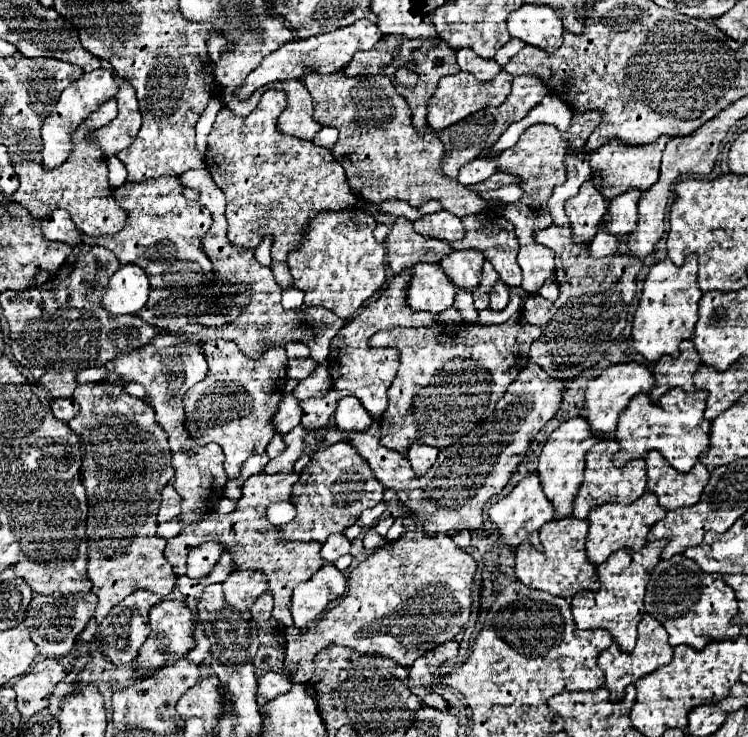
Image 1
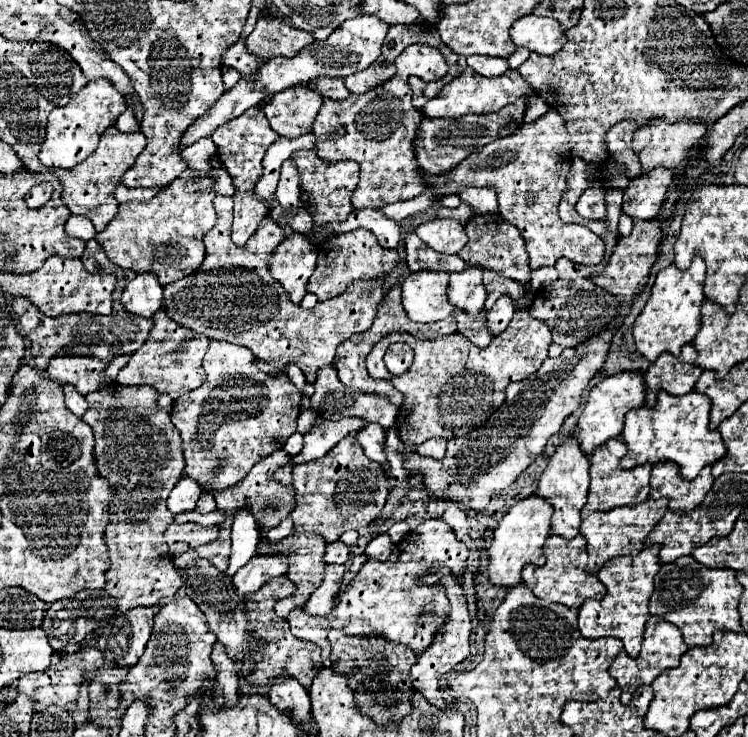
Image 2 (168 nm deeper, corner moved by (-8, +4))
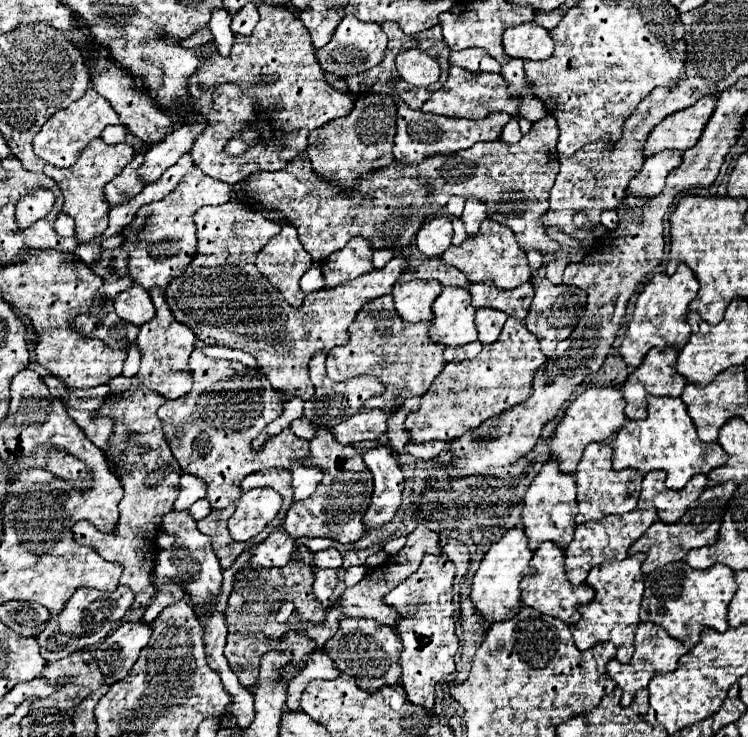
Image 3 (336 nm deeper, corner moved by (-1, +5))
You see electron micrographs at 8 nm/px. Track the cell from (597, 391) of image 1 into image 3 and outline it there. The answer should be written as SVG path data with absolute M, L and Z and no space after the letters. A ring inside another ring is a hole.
M589 386L583 394L577 396L577 400L573 400L565 412L565 416L559 420L553 438L549 442L551 448L551 458L559 462L559 470L563 474L573 474L583 448L591 442L603 442L609 436L613 436L617 432L617 428L621 428L625 424L625 404L623 404L623 392L619 392L619 388L615 386L607 386L607 388L595 388Z

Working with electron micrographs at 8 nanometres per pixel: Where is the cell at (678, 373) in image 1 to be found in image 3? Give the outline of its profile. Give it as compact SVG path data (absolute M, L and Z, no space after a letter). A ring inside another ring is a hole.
M651 348L639 368L629 374L621 386L627 402L625 416L629 420L641 420L647 416L647 394L653 396L681 396L687 382L675 372L677 352Z

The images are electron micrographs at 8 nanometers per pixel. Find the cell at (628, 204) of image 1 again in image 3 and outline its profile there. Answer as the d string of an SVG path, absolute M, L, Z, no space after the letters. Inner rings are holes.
M659 152L645 158L643 168L635 176L635 180L631 180L627 192L635 192L637 196L657 196L665 186L667 174L675 170L681 160L683 152Z

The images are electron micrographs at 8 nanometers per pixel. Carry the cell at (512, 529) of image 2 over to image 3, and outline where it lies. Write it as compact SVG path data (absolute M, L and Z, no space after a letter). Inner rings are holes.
M521 526L509 530L497 544L489 548L485 558L481 560L481 566L473 578L473 590L471 600L475 604L477 614L481 614L487 622L501 622L513 618L521 610L521 588L519 582L523 576L531 574L529 560L533 552L527 548L527 536Z

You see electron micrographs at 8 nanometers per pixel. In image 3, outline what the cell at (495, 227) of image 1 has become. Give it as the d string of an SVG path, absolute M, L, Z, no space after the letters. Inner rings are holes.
M491 218L483 220L477 236L473 236L471 240L465 240L461 246L451 246L441 258L445 264L455 266L461 272L465 272L471 282L493 284L503 290L513 290L513 288L521 286L523 282L529 282L529 278L531 278L531 268L527 264L527 256L519 248L515 234L507 226L501 226L501 224L493 222Z

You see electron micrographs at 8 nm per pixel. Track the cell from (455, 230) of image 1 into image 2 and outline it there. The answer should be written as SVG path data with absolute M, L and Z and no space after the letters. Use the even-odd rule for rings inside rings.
M432 219L416 227L418 237L434 251L440 253L458 253L468 237L464 225L456 219Z

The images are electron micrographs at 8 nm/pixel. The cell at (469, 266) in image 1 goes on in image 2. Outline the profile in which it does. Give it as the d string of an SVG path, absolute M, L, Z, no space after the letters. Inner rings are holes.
M468 265L464 271L450 273L448 299L458 309L478 315L486 301L486 287L482 283L482 269Z

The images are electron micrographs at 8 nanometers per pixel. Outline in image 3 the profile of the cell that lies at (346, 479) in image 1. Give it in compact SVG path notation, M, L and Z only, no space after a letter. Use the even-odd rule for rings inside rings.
M317 428L311 444L311 460L307 466L319 466L325 474L317 492L303 500L295 502L285 518L283 528L293 536L319 536L331 538L341 544L357 542L363 536L363 512L367 512L367 504L371 500L371 472L361 458L361 452L353 446L347 448L335 442L335 436L327 428Z

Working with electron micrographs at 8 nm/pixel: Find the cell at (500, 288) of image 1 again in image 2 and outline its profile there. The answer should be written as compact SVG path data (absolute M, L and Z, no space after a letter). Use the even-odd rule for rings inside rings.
M502 295L502 297L494 303L494 307L492 307L490 311L486 311L490 333L492 333L492 335L502 333L502 331L508 327L512 315L514 315L514 301L512 301L508 295Z

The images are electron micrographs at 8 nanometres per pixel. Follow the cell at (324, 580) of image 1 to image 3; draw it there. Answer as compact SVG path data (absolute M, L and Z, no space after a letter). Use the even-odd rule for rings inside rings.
M319 568L315 572L315 584L313 584L313 592L317 596L319 602L329 602L329 596L333 594L337 584L337 570L331 568Z

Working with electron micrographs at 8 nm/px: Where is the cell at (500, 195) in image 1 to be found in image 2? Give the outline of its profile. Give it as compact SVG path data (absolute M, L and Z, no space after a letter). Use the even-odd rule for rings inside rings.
M466 187L460 193L462 201L468 203L474 213L494 213L498 211L498 203L496 203L496 189L494 187Z

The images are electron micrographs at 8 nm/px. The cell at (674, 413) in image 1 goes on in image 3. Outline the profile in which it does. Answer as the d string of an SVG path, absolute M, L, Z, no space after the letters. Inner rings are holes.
M647 396L649 414L645 420L627 420L623 428L617 432L613 440L613 470L633 468L643 474L653 470L665 470L667 480L665 486L669 490L683 490L685 484L695 474L707 474L713 468L725 466L729 456L723 452L719 444L703 444L697 438L697 430L693 420L687 414L687 408L681 398L663 398L663 396Z

